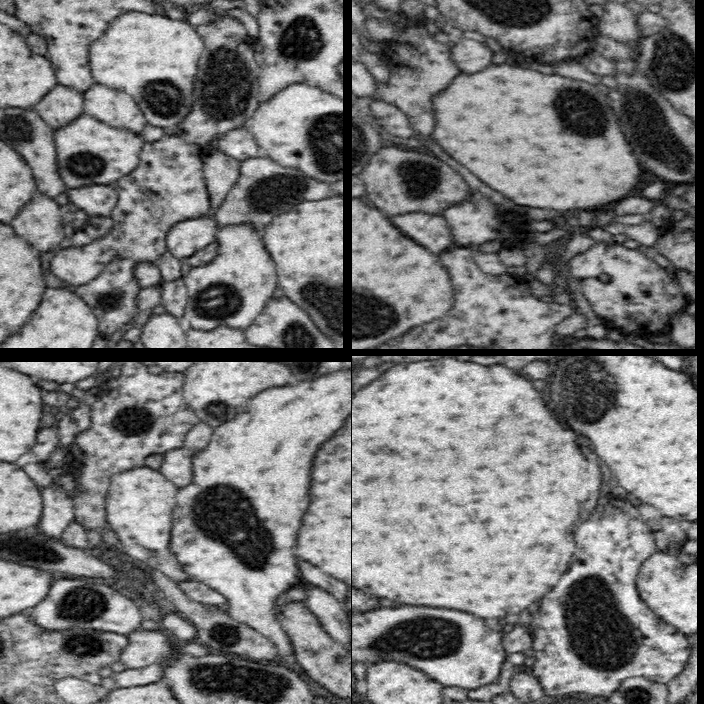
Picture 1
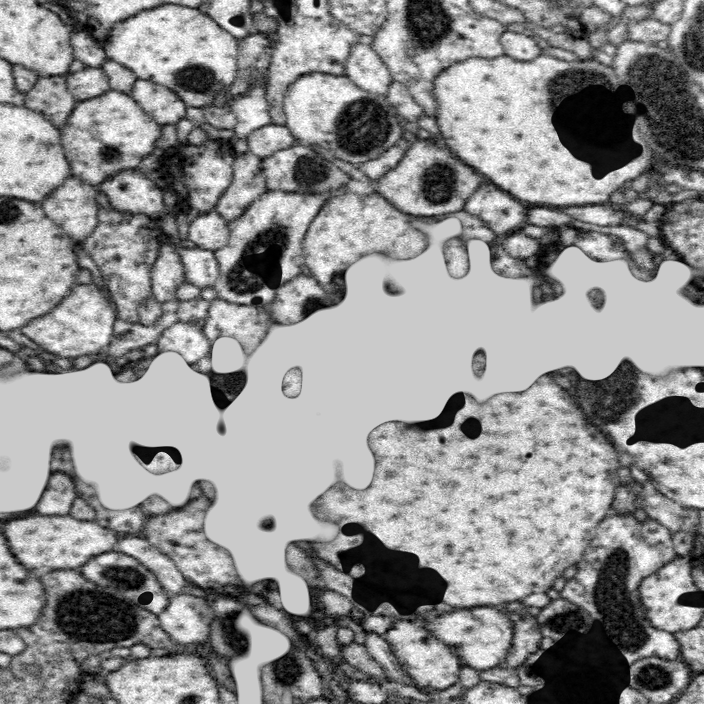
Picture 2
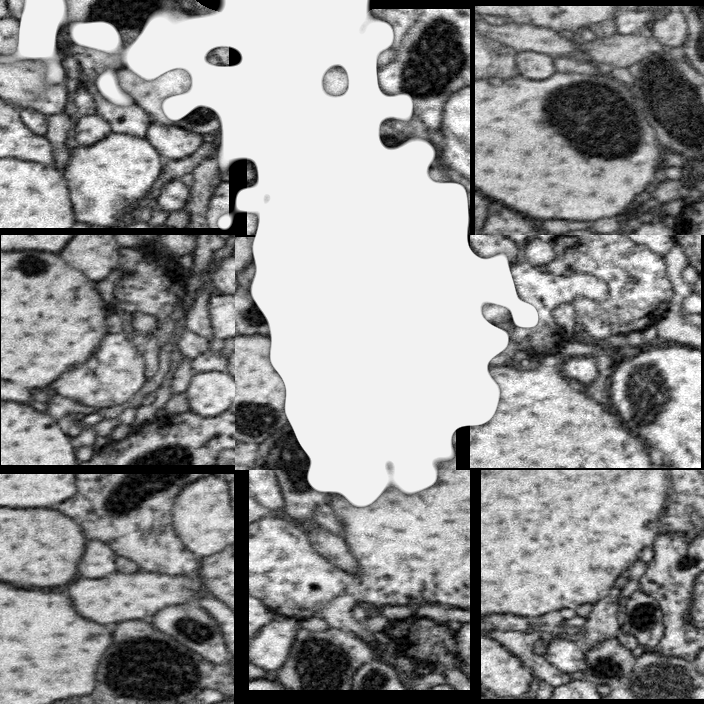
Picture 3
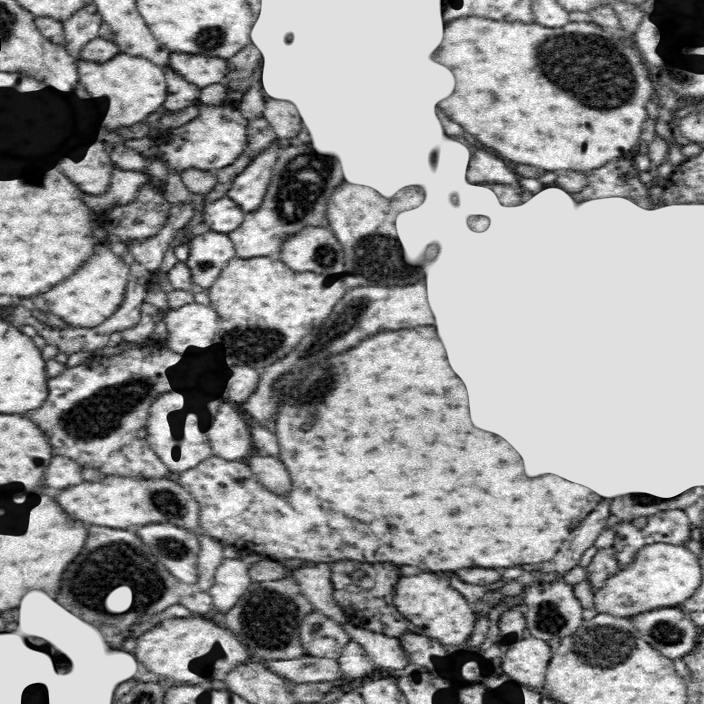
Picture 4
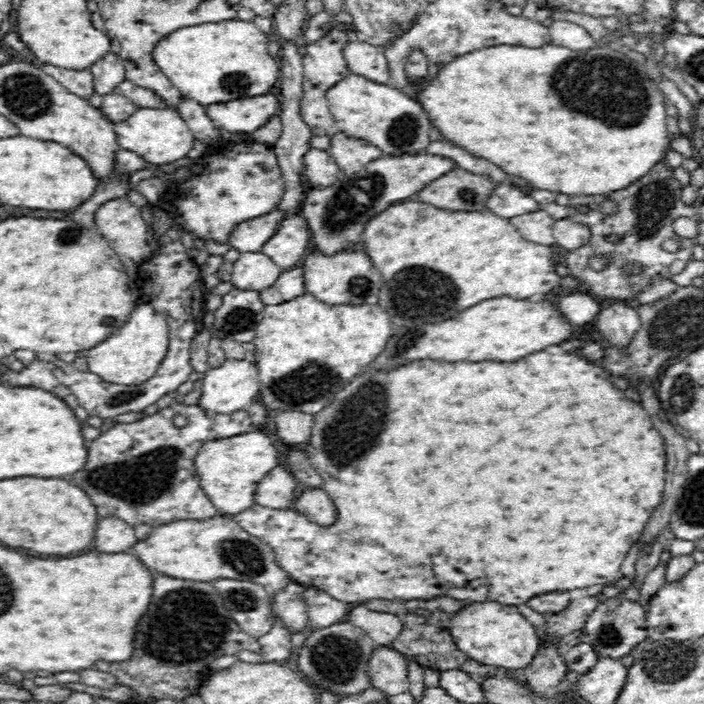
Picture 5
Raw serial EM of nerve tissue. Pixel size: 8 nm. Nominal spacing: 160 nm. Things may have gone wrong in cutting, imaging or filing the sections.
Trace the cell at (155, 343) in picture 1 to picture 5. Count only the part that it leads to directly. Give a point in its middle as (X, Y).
(230, 388)

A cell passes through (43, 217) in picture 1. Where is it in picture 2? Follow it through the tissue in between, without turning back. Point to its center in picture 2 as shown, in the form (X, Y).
(74, 206)

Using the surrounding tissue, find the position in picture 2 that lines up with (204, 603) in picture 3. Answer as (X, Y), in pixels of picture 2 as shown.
(153, 553)

